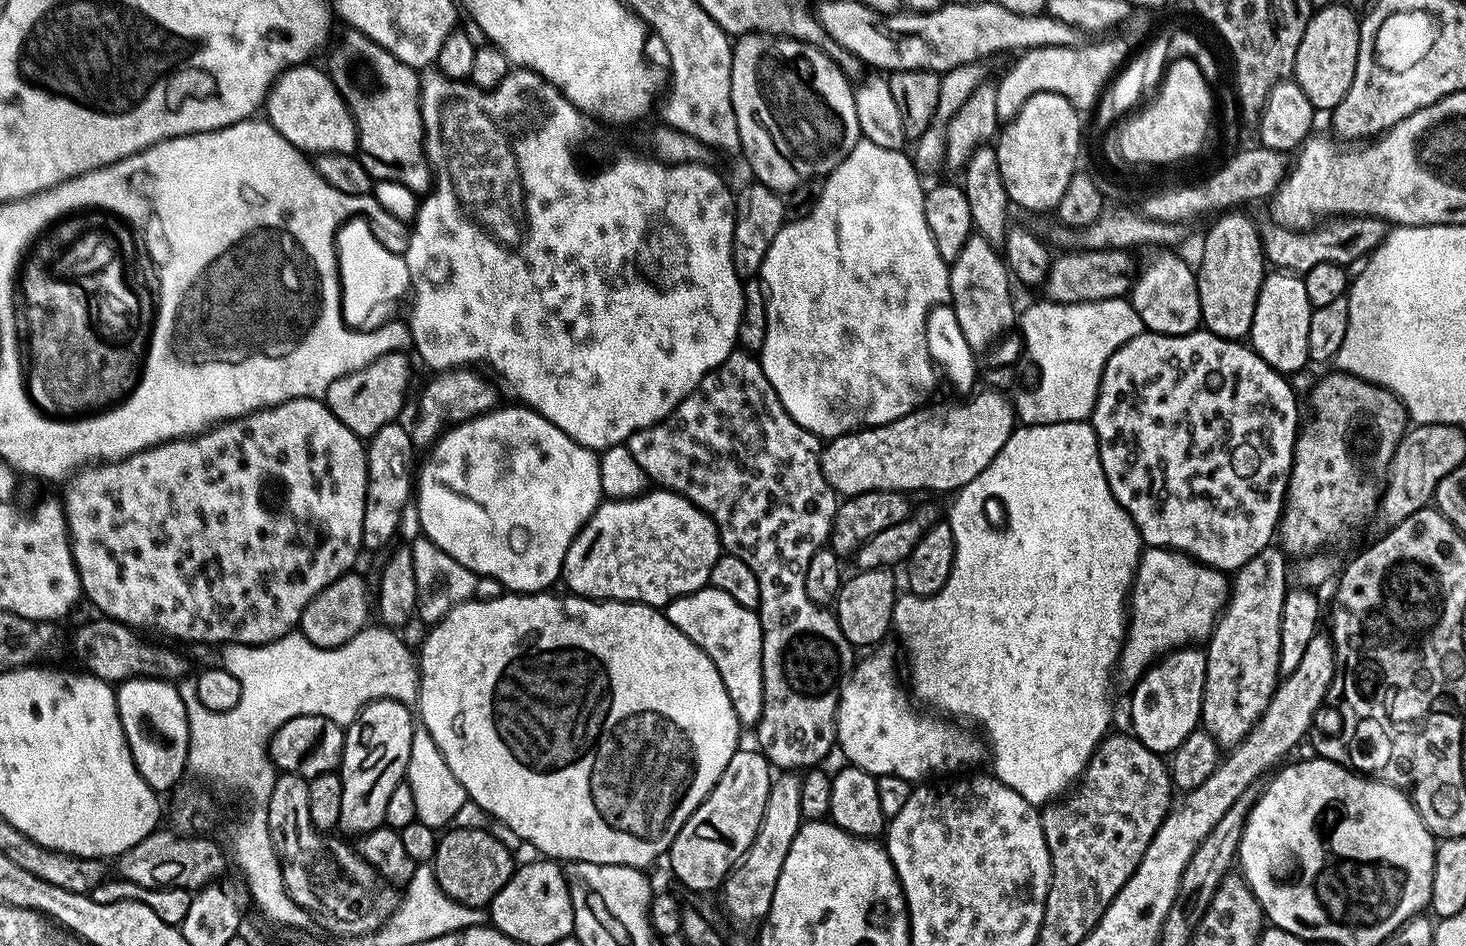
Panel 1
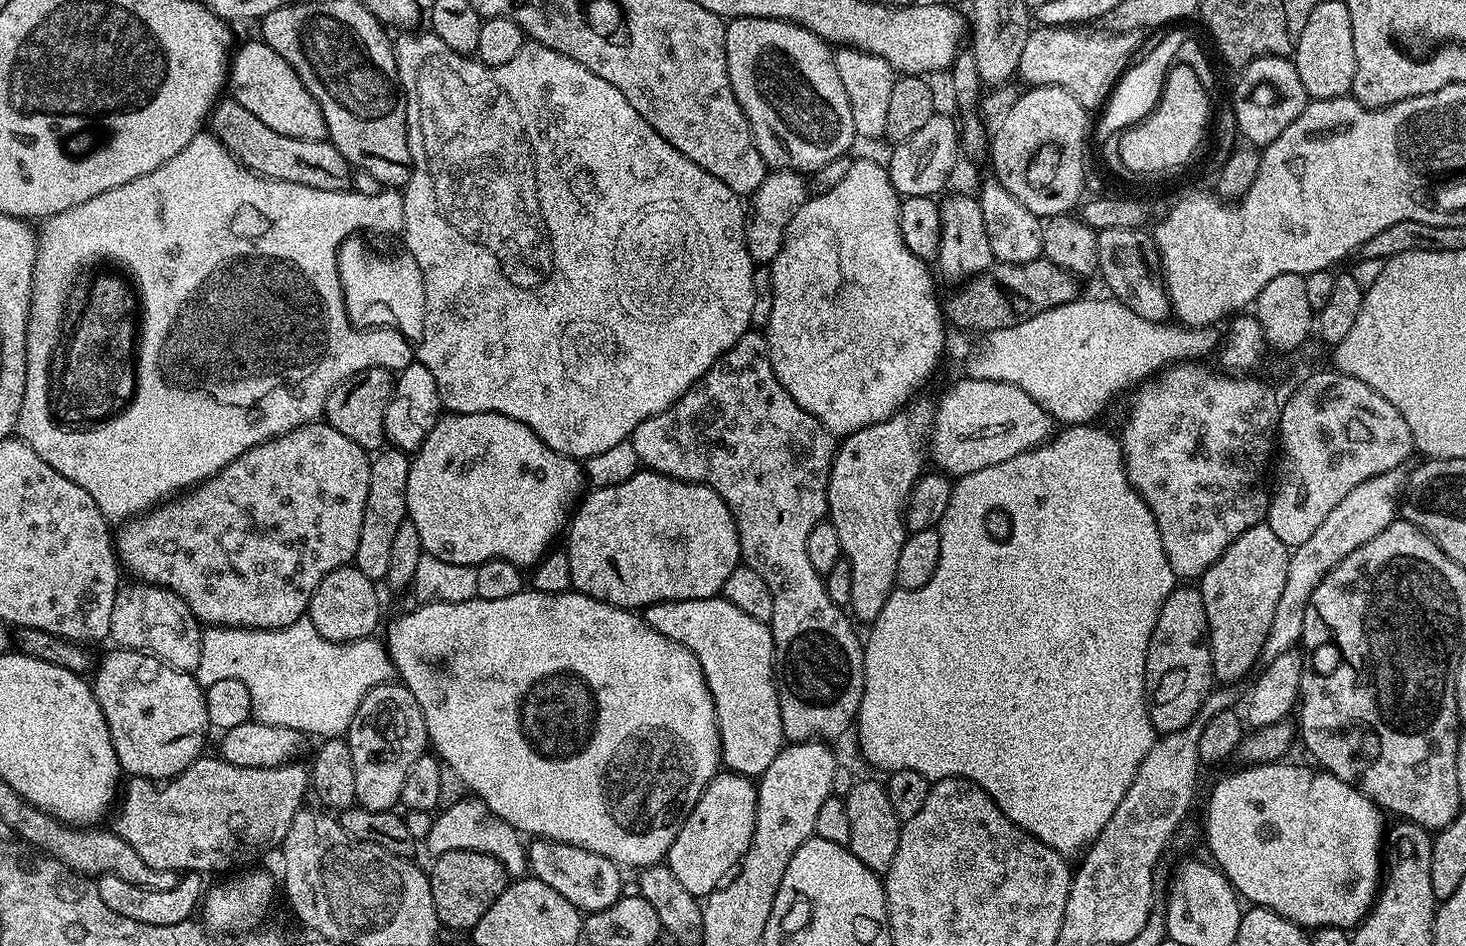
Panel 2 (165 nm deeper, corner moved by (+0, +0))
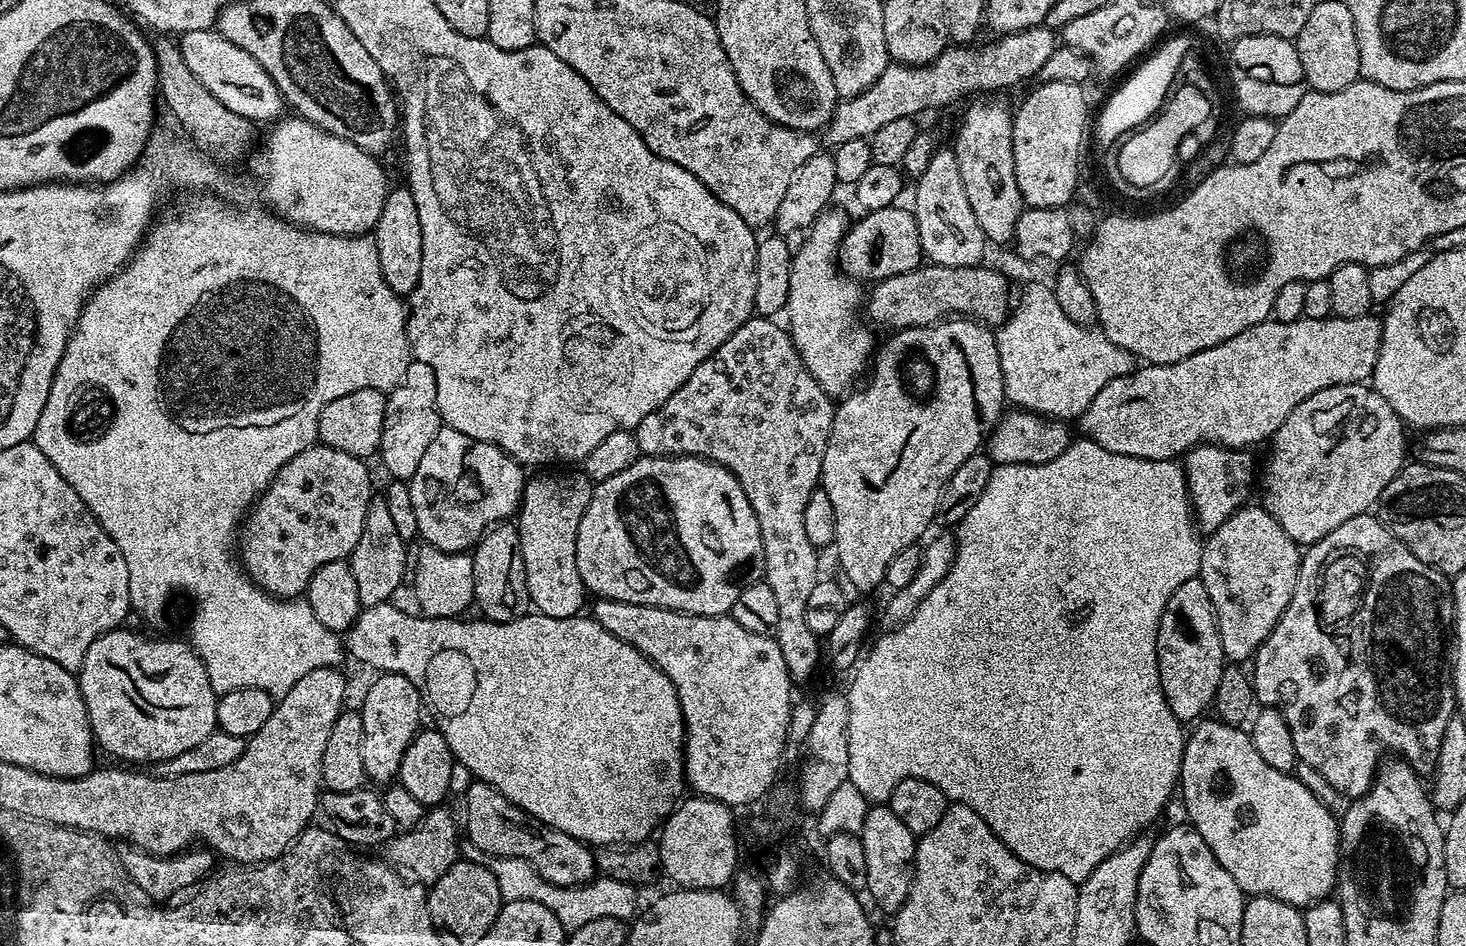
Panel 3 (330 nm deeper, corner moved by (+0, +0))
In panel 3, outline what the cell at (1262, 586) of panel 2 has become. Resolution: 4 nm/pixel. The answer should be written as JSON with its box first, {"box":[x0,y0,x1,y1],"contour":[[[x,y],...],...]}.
{"box":[1198,506,1302,662],"contour":[[[1263,506],[1252,507],[1239,508],[1203,541],[1200,549],[1198,579],[1206,586],[1206,594],[1210,594],[1212,609],[1216,611],[1216,625],[1220,631],[1220,645],[1225,657],[1232,662],[1251,661],[1264,639],[1272,633],[1286,606],[1290,606],[1302,559],[1301,549],[1287,536],[1270,513]]]}

